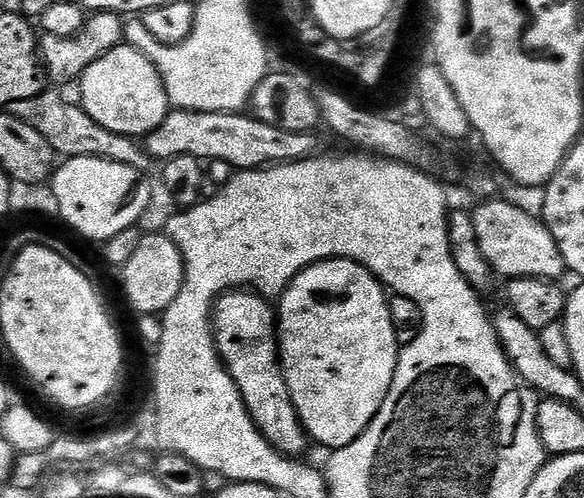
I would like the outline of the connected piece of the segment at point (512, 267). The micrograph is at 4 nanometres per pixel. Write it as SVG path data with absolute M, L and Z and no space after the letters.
M488 199L474 209L474 231L478 231L478 247L482 247L482 255L490 263L493 274L514 277L542 277L545 281L556 281L565 276L566 270L562 251L558 251L558 243L554 235L544 226L543 220L508 201Z

